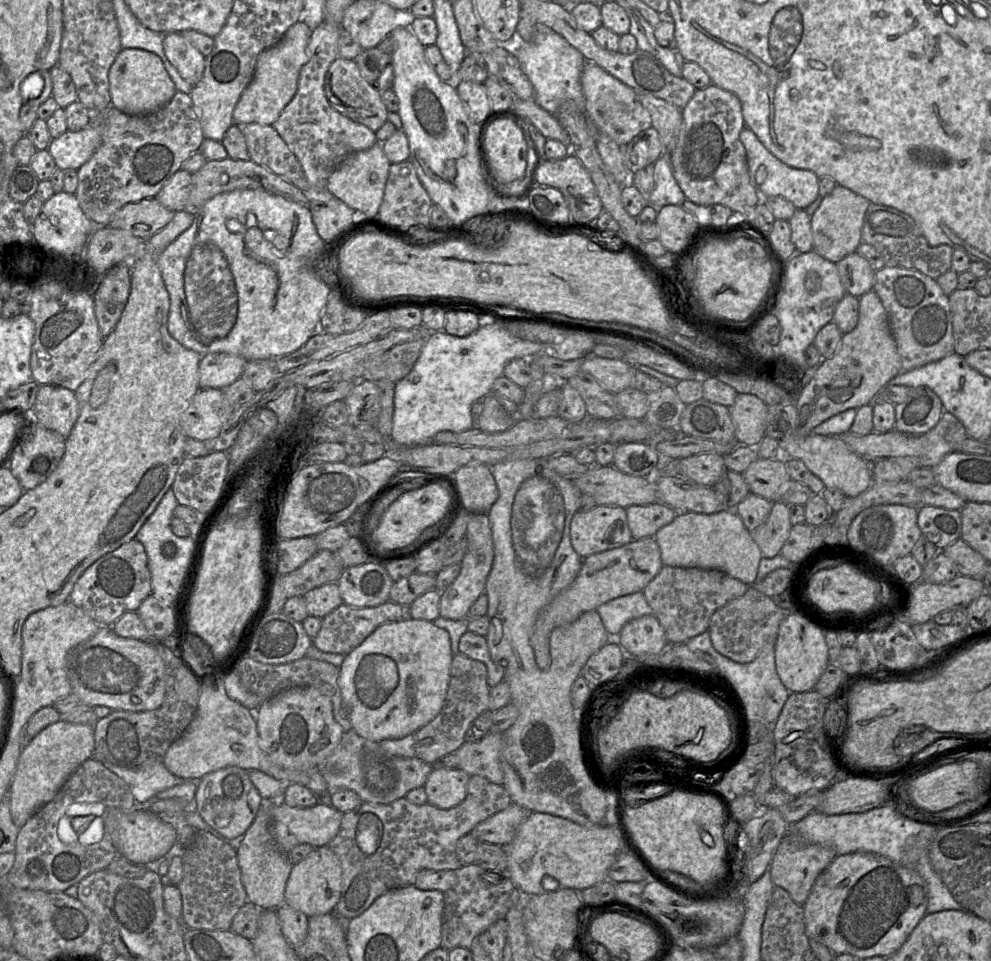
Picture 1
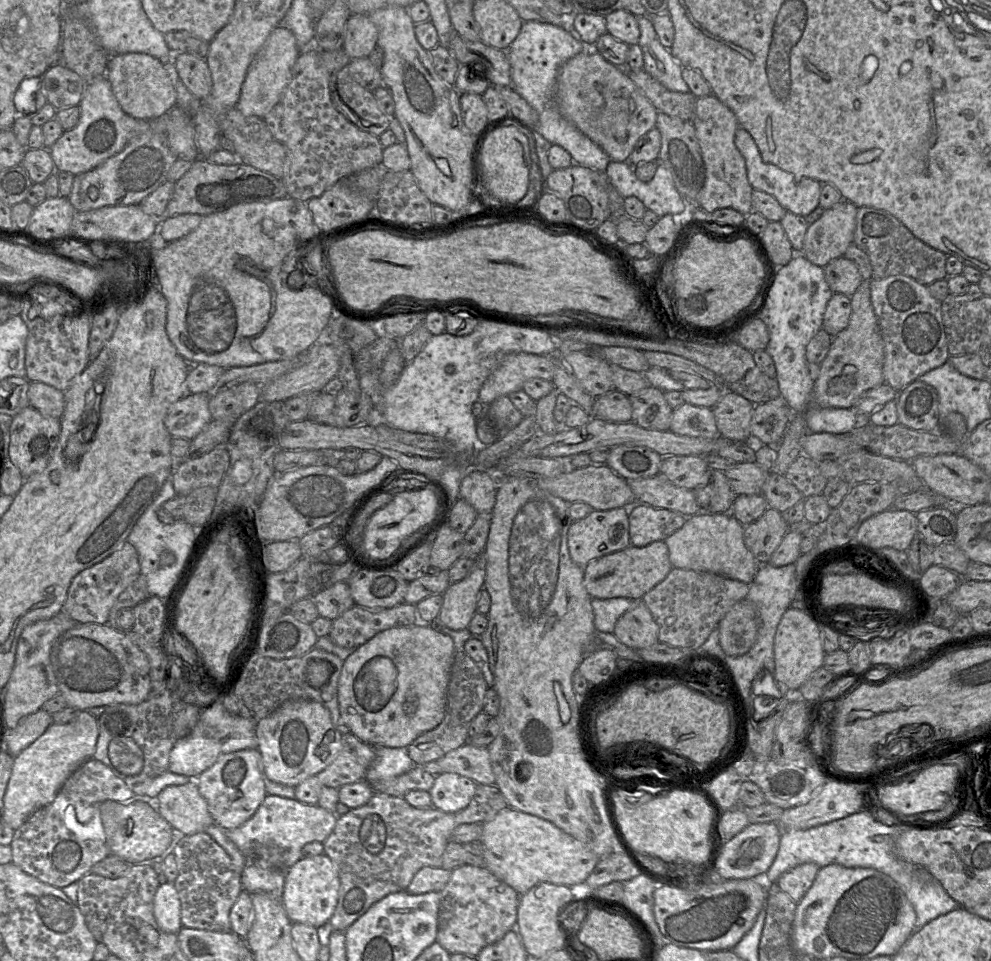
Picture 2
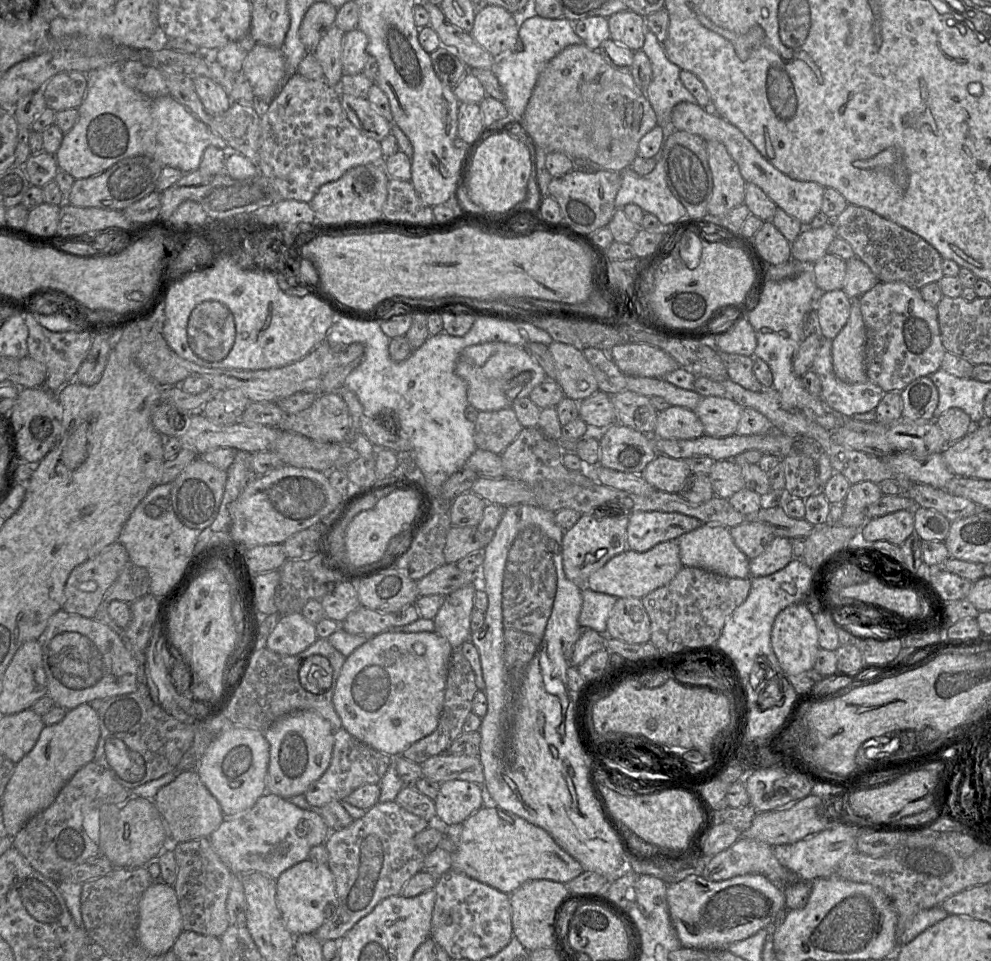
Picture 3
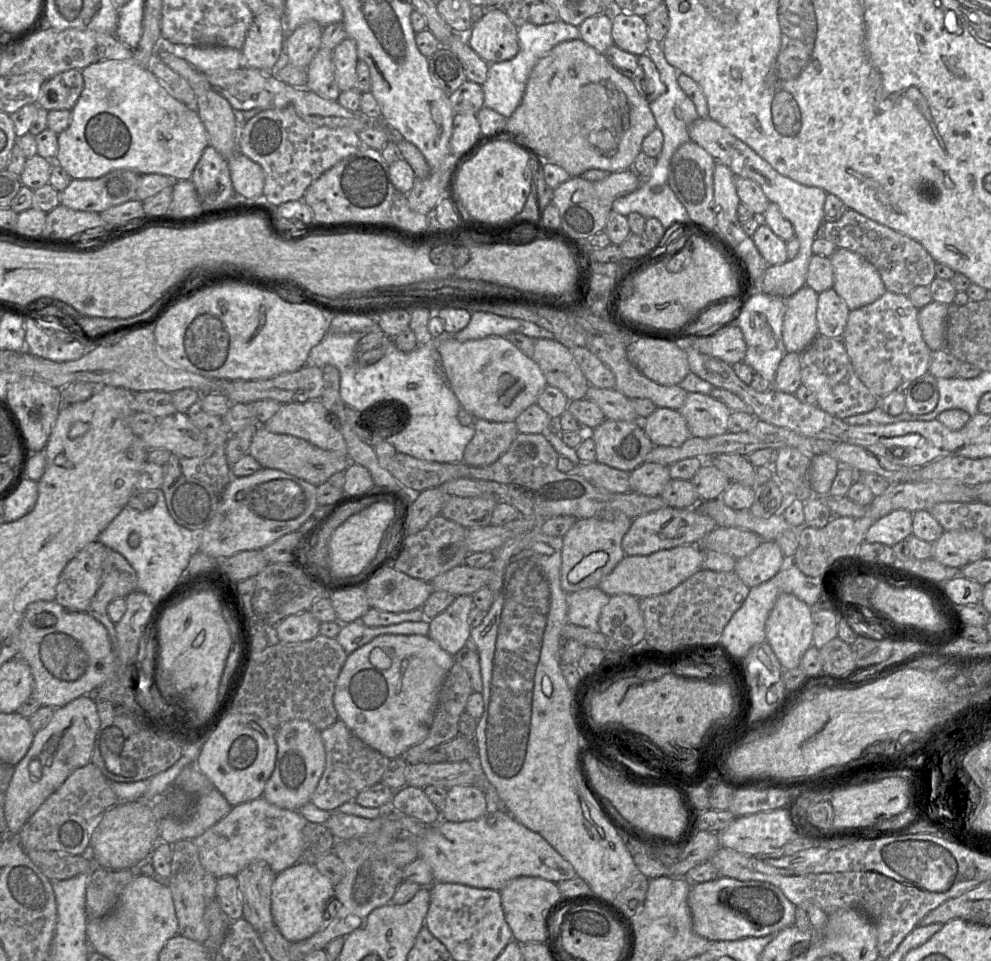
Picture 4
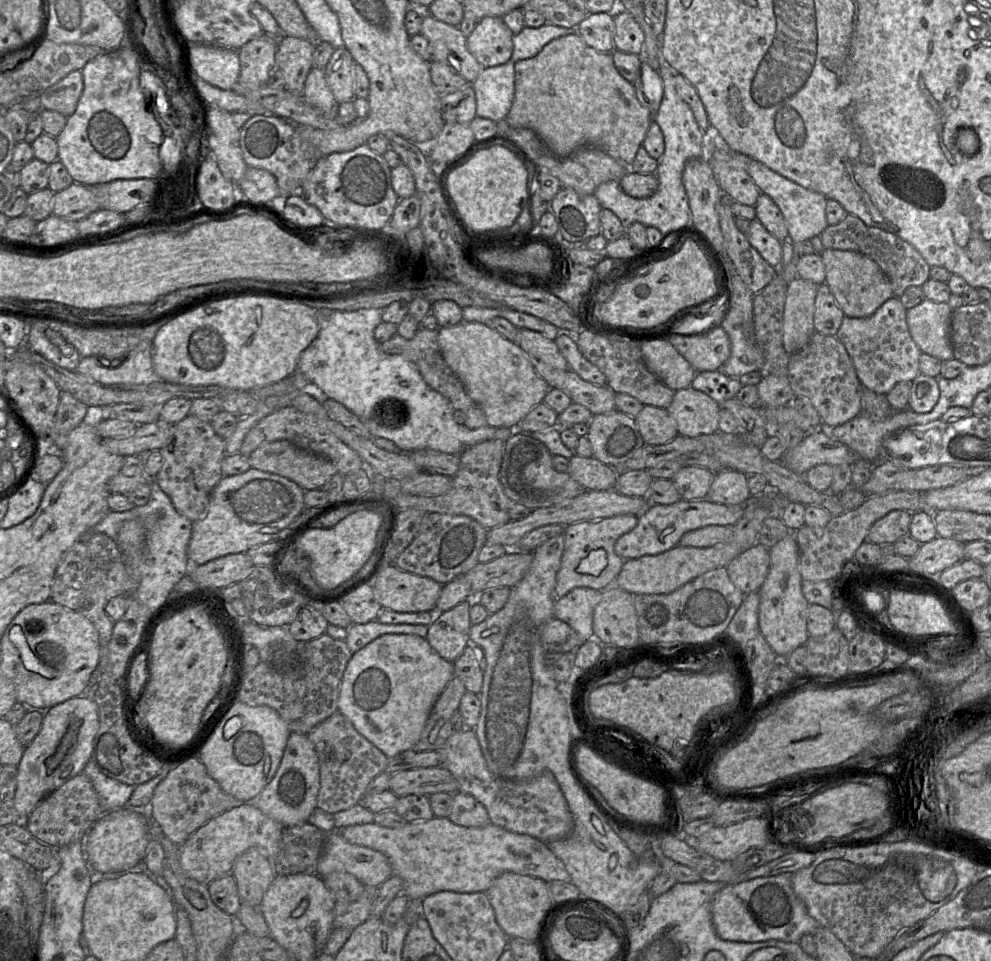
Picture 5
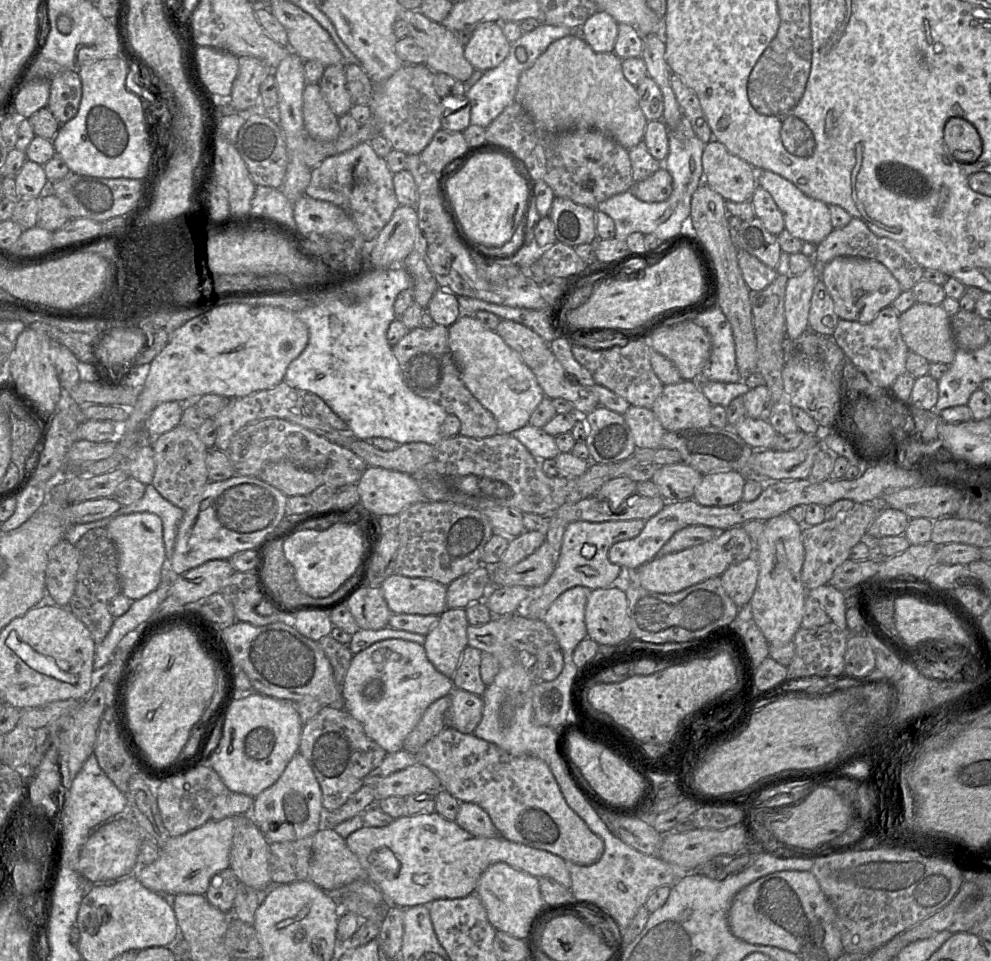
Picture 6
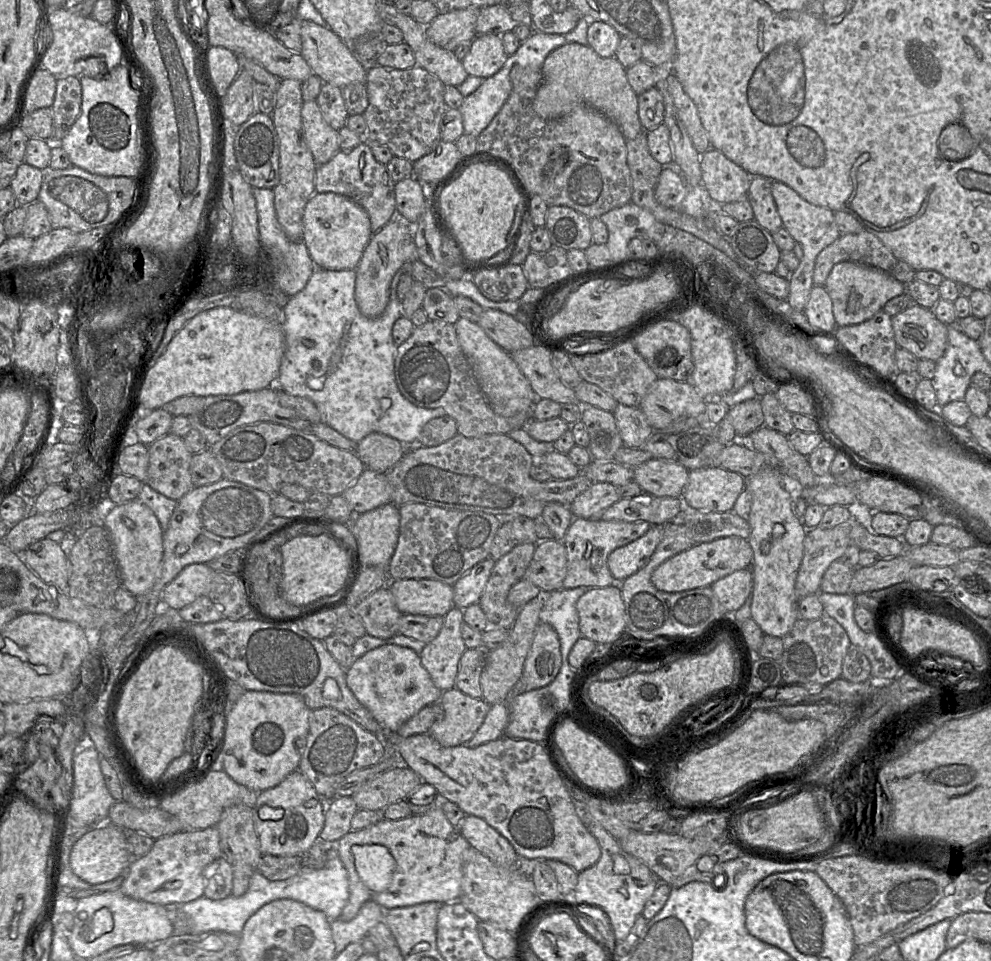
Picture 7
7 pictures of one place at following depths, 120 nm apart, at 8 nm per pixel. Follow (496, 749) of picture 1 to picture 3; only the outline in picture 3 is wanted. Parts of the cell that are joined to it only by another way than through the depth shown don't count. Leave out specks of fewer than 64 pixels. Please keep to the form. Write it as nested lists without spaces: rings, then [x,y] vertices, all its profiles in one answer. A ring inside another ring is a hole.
[[[441,753],[420,764],[422,775],[438,783],[448,780],[464,780],[484,784],[483,766],[478,756]]]

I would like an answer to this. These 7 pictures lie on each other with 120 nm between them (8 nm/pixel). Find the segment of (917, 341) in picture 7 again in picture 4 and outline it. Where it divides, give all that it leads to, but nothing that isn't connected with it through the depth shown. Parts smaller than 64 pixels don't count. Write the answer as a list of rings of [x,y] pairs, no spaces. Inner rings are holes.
[[[932,301],[919,309],[918,322],[922,337],[931,351],[945,348],[948,305]]]

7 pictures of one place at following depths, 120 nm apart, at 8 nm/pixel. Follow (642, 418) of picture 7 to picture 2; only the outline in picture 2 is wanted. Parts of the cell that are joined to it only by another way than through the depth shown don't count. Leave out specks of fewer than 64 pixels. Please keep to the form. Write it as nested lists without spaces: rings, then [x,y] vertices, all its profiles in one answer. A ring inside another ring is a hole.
[[[683,403],[673,408],[670,430],[680,435],[718,437],[719,431],[711,407]]]

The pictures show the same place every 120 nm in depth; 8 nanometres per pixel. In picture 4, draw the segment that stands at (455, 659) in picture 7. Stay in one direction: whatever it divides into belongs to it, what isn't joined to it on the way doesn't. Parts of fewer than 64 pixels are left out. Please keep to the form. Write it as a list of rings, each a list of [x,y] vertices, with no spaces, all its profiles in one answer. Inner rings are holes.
[[[458,595],[440,614],[429,621],[428,637],[451,654],[465,646],[472,630],[468,615],[473,607],[471,595]]]

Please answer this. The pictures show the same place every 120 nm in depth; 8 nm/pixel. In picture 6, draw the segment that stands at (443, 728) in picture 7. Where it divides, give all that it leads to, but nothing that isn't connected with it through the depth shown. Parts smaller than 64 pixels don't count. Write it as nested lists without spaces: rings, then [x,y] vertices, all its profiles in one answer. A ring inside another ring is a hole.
[[[462,689],[451,694],[452,727],[463,734],[472,734],[482,719],[483,699]]]

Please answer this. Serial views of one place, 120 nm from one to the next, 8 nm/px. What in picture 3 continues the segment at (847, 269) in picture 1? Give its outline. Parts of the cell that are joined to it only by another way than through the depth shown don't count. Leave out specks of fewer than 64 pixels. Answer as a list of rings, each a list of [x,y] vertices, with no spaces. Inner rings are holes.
[[[827,253],[811,265],[815,283],[823,291],[839,290],[846,276],[846,261]]]

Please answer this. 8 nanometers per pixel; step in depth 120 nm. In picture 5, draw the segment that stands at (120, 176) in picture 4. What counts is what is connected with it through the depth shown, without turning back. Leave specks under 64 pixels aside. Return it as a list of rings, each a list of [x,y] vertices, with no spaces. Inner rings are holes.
[[[73,182],[54,194],[52,215],[65,220],[79,221],[99,210],[99,204],[88,186]]]

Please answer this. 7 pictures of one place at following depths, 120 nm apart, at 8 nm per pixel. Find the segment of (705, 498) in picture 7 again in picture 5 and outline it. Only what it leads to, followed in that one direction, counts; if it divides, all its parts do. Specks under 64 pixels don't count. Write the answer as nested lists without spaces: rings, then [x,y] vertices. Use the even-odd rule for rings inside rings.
[[[721,468],[715,473],[706,498],[711,502],[724,505],[745,503],[751,498],[748,475],[737,470]]]

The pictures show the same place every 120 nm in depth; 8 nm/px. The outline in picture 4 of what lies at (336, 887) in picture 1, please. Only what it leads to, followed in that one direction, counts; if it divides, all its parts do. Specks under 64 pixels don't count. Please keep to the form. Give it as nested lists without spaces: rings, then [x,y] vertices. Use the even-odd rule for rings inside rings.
[[[298,862],[293,866],[277,873],[272,885],[271,912],[274,924],[283,937],[289,942],[295,943],[313,936],[325,925],[325,909],[330,911],[329,903],[334,897],[334,886],[314,864]]]

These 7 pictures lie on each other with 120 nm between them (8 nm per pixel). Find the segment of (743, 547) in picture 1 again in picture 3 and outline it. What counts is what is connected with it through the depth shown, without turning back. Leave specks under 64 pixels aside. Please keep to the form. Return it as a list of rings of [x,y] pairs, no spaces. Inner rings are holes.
[[[703,523],[697,529],[676,539],[683,567],[702,568],[729,578],[749,578],[750,560],[735,545],[730,528],[718,524]]]

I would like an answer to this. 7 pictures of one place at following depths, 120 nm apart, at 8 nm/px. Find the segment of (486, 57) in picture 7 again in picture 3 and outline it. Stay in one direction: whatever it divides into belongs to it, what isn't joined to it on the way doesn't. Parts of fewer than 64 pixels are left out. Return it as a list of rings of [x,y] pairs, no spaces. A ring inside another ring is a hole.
[[[488,4],[481,11],[476,13],[474,26],[470,34],[473,39],[492,56],[501,56],[521,47],[518,36],[519,23],[520,17],[518,15],[510,13],[503,7]]]

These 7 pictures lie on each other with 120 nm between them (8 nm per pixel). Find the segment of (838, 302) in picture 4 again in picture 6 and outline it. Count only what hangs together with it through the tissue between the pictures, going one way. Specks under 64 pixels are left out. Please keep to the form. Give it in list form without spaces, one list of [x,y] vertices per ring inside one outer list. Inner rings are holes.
[[[822,280],[815,284],[808,315],[810,330],[833,336],[840,320],[833,299]]]

